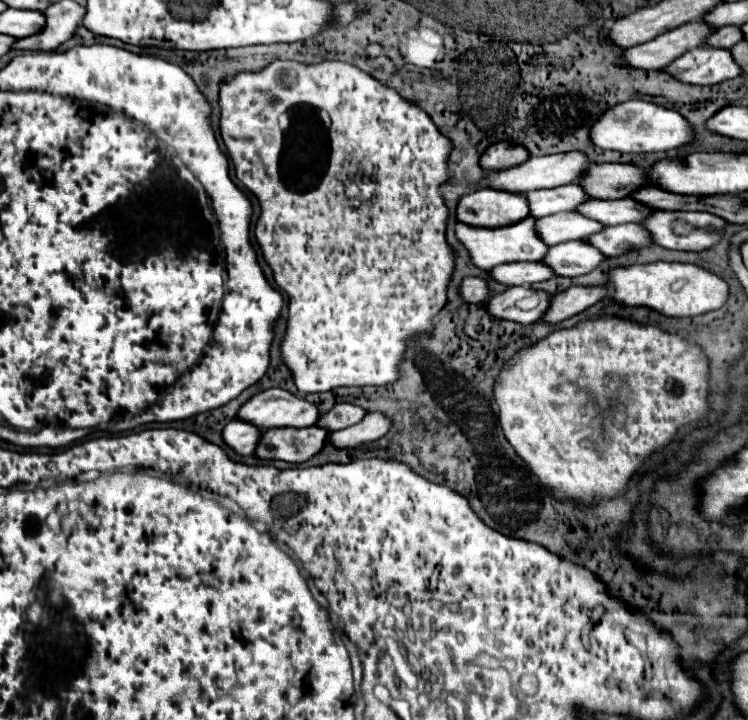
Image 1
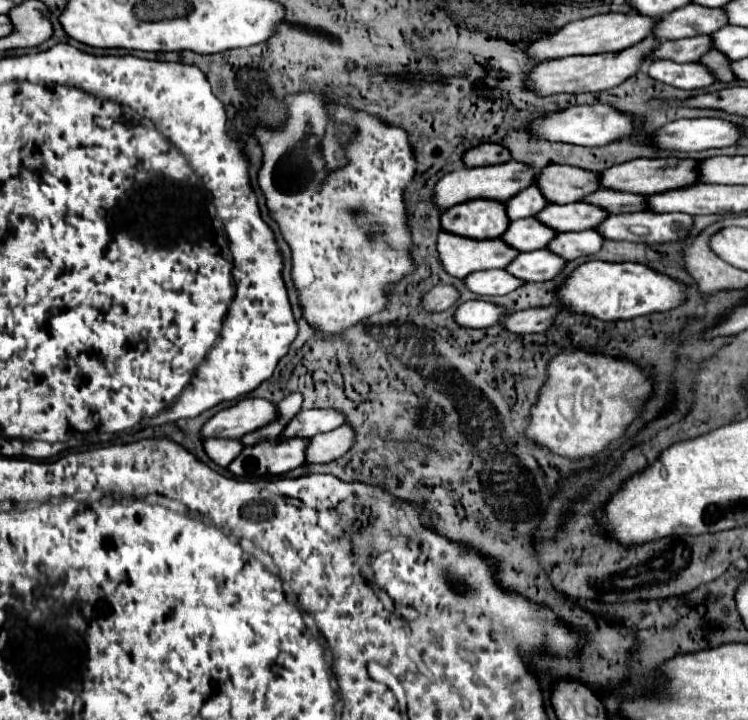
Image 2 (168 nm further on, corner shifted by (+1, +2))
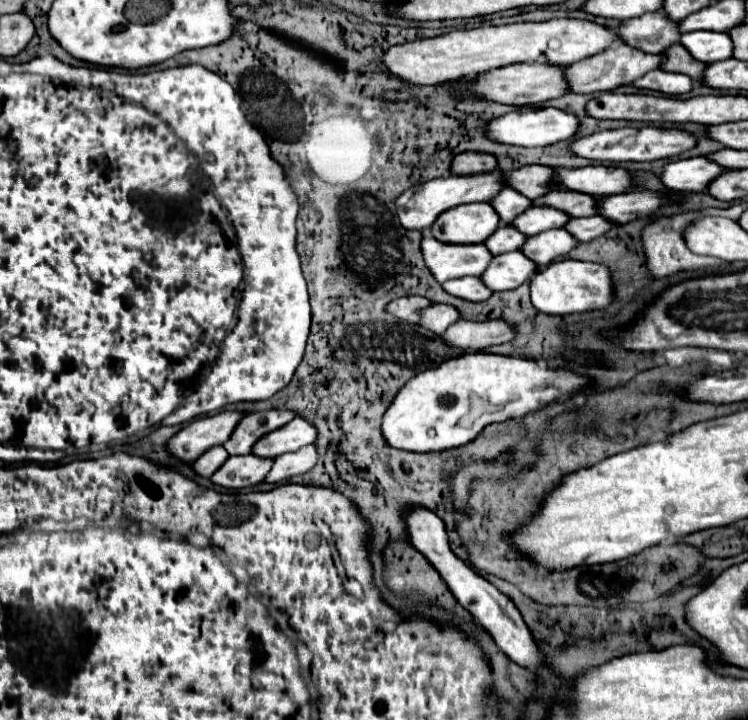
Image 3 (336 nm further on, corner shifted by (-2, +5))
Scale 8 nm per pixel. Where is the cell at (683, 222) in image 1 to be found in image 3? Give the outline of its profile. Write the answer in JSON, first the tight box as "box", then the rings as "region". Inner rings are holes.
{"box":[563,215,615,241],"region":[[[593,215],[593,217],[583,217],[583,219],[571,219],[563,227],[569,235],[573,235],[577,241],[591,241],[595,235],[601,235],[603,231],[609,231],[615,227],[613,223],[607,223],[603,217]]]}

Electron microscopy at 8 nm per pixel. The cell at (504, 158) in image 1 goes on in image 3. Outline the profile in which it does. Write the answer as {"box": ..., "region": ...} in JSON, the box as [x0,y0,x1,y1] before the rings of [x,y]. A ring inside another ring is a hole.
{"box":[451,153,497,175],"region":[[[463,153],[457,155],[451,163],[453,175],[479,175],[479,173],[491,173],[497,169],[493,155],[483,153]]]}

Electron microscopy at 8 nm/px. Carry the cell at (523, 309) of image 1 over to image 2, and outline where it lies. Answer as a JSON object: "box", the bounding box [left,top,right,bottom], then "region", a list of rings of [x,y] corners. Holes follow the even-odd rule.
{"box":[454,300,510,328],"region":[[[470,300],[456,308],[454,318],[460,326],[468,328],[488,328],[494,324],[502,324],[510,314],[506,314],[504,306],[496,306],[486,300]]]}

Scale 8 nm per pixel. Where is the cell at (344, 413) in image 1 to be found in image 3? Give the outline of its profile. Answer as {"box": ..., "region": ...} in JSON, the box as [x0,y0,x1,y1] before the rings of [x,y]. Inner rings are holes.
{"box":[251,417,317,459],"region":[[[295,417],[287,425],[263,435],[251,449],[253,455],[263,459],[275,459],[283,453],[297,451],[305,445],[311,445],[315,441],[317,431],[301,417]]]}

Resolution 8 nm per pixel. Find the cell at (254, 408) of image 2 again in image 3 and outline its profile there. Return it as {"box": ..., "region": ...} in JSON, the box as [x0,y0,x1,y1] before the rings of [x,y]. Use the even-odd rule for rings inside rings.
{"box":[165,411,243,463],"region":[[[223,411],[213,417],[197,419],[193,423],[185,425],[177,435],[173,435],[165,443],[165,449],[179,461],[193,463],[209,447],[223,445],[227,441],[227,437],[231,435],[231,429],[235,429],[235,423],[239,423],[241,417],[243,417],[243,413]]]}

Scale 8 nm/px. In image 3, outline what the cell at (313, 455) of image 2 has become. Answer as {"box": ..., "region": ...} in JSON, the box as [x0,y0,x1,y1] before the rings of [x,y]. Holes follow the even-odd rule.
{"box":[265,445,317,483],"region":[[[307,445],[301,447],[295,453],[287,453],[287,455],[279,455],[279,459],[273,461],[271,471],[267,473],[265,481],[267,483],[279,483],[283,479],[295,477],[295,475],[303,475],[307,473],[313,465],[317,463],[317,451],[315,445]]]}

